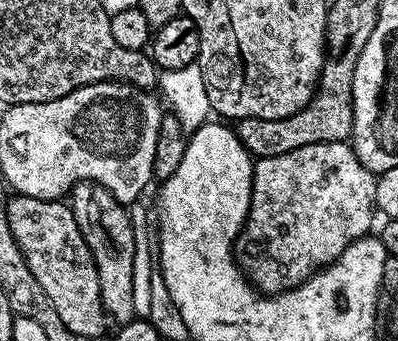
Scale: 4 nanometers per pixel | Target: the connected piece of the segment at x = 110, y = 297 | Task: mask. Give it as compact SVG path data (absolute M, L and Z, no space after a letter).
M78 181L69 194L69 204L73 211L73 219L77 219L77 227L93 255L93 263L97 267L97 283L101 283L101 303L103 312L112 322L126 323L135 317L133 307L133 255L135 254L135 236L128 206L117 200L105 187L95 181Z

